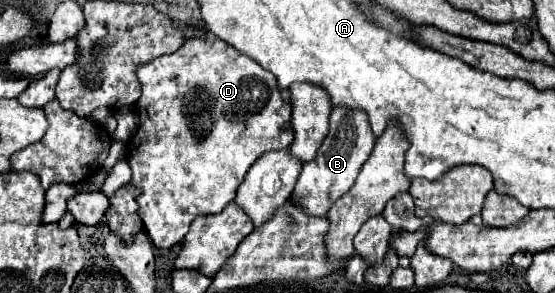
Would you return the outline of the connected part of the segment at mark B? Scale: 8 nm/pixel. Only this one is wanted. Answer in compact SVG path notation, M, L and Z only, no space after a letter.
M332 110L330 132L324 138L316 158L302 166L290 202L300 206L302 212L308 216L314 218L326 216L330 206L352 188L372 148L374 148L374 136L370 134L370 126L366 126L366 114L358 114L358 110Z

